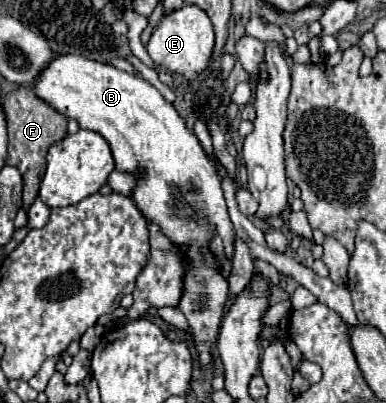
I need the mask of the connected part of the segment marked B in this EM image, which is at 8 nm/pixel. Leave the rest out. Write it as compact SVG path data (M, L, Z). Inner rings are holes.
M59 55L47 71L39 77L39 83L35 83L35 93L47 101L51 107L55 107L59 113L63 113L67 119L77 119L81 129L89 129L99 133L111 147L115 169L117 171L135 171L137 167L145 167L147 175L139 179L137 189L133 191L133 201L143 213L145 219L155 221L161 231L175 243L187 249L187 273L185 273L185 287L183 287L183 299L179 301L179 309L189 321L189 327L193 331L193 339L197 343L197 353L201 359L201 365L207 367L211 363L211 345L217 341L217 333L221 327L221 315L223 315L223 303L227 299L227 281L219 275L217 259L207 251L207 241L213 233L219 233L227 257L233 255L233 237L235 231L231 227L231 219L227 215L227 205L221 191L221 179L211 165L207 153L199 145L193 131L185 127L185 121L179 117L177 109L163 99L163 95L143 77L129 75L125 71L119 71L111 65L83 59L81 55ZM189 187L195 187L197 191L191 193Z

